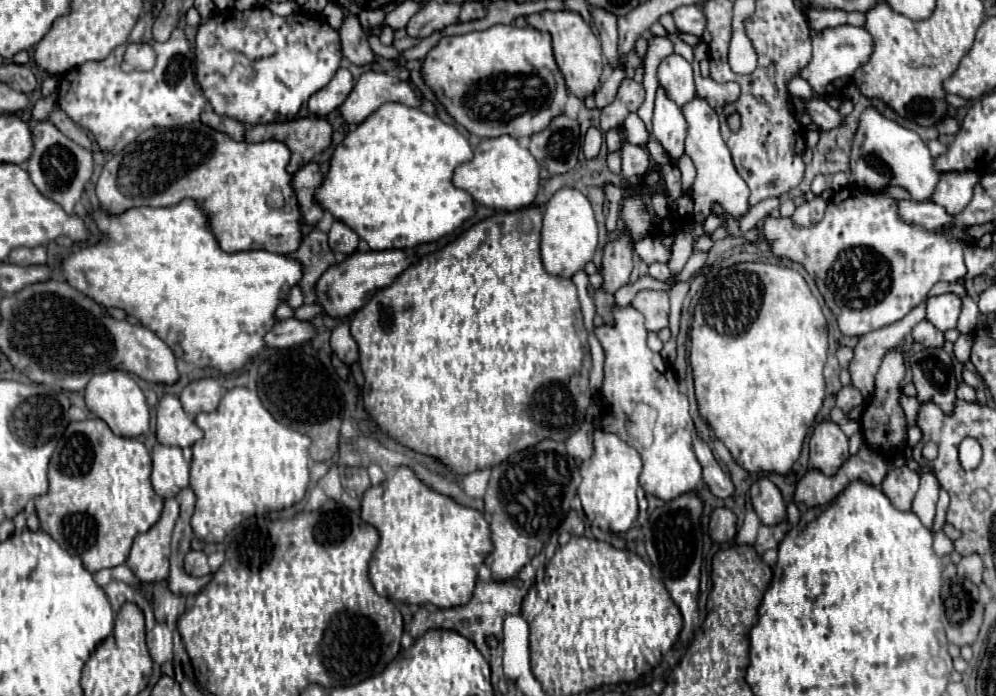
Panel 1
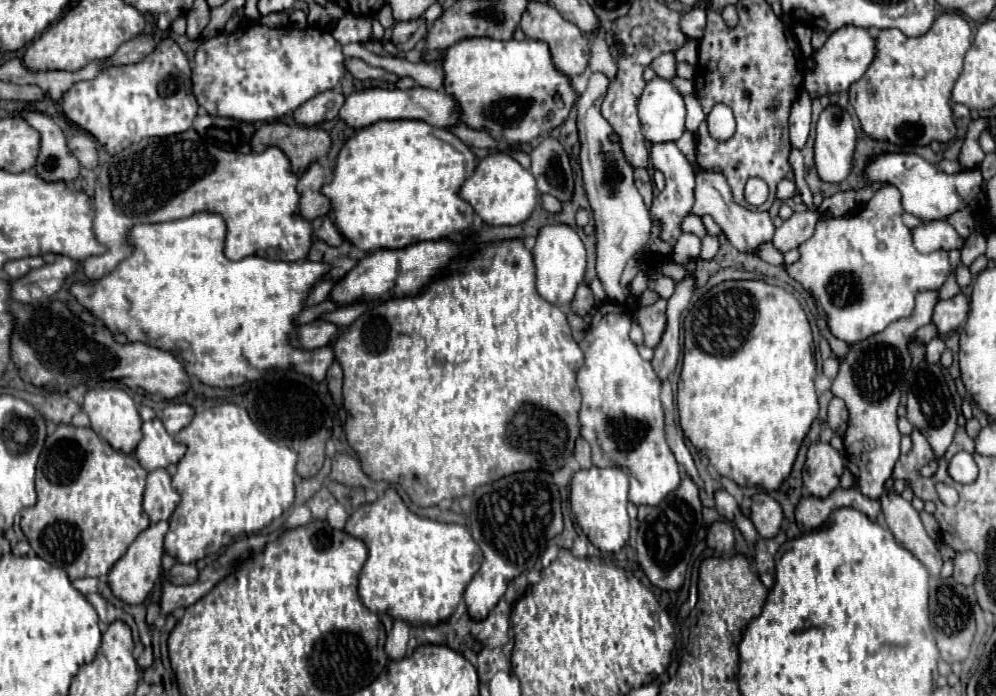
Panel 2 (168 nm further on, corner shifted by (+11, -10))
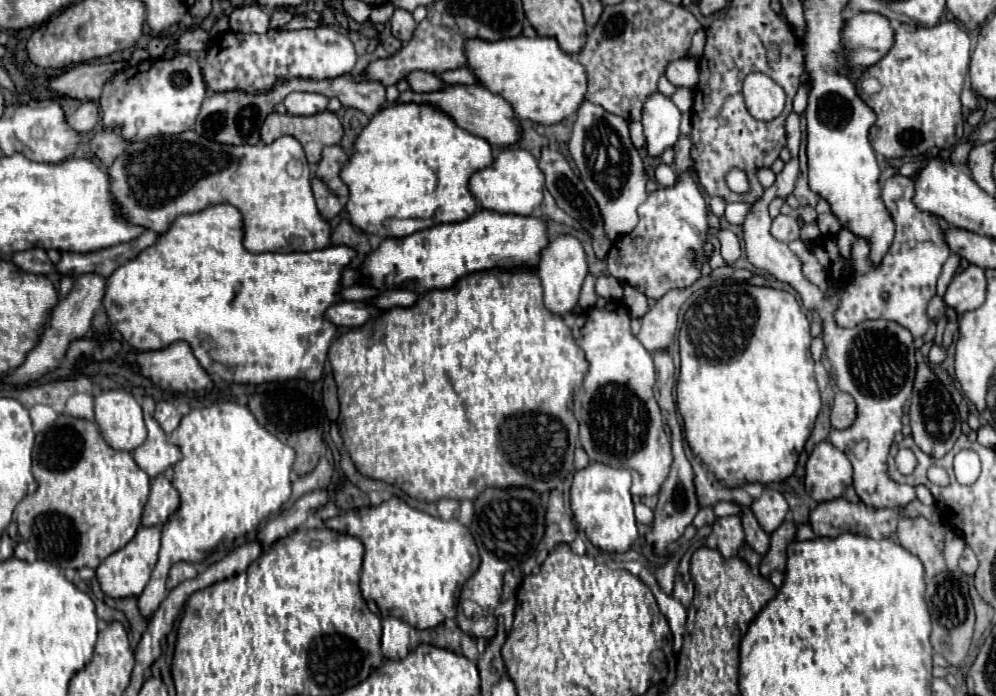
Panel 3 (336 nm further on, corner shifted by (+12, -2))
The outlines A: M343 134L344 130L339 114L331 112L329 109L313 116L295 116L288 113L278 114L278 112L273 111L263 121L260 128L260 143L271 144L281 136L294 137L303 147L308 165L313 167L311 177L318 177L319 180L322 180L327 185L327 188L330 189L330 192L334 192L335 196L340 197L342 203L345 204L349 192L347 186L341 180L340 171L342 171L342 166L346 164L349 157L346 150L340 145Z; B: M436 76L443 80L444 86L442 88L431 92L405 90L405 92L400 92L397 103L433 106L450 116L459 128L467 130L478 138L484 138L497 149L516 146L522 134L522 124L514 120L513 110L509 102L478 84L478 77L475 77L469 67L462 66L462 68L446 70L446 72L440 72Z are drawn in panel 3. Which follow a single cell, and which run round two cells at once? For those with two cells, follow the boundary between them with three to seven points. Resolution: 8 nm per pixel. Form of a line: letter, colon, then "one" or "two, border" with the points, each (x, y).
A: two, border (339, 145), (327, 145), (321, 151), (318, 161), (312, 166)
B: two, border (477, 83), (460, 83), (444, 84)

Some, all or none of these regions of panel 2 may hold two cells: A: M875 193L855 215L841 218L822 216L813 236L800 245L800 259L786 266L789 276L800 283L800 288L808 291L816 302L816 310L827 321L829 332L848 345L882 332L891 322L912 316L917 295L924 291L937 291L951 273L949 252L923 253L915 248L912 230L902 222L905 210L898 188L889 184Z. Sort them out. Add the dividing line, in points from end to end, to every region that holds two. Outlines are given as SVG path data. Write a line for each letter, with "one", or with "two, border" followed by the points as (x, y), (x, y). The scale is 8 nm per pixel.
A: one

